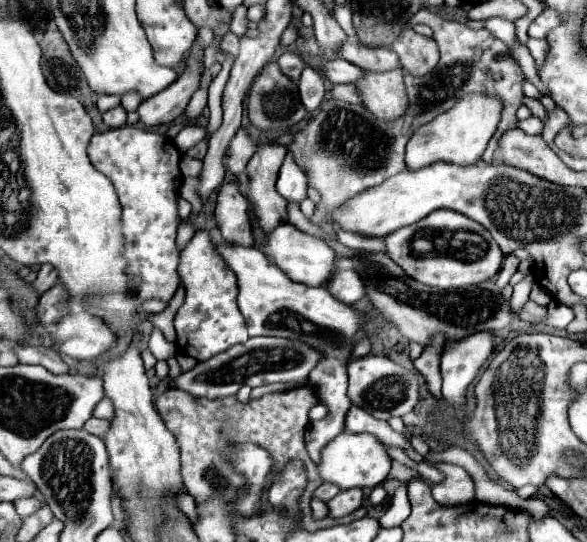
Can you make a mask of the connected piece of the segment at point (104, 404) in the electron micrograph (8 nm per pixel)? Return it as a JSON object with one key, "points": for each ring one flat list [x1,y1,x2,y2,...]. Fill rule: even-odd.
{"points":[[104,397,96,409,94,409,94,417,100,417,100,419,108,419,110,415,114,415,114,407,112,407,112,401,108,397]]}

